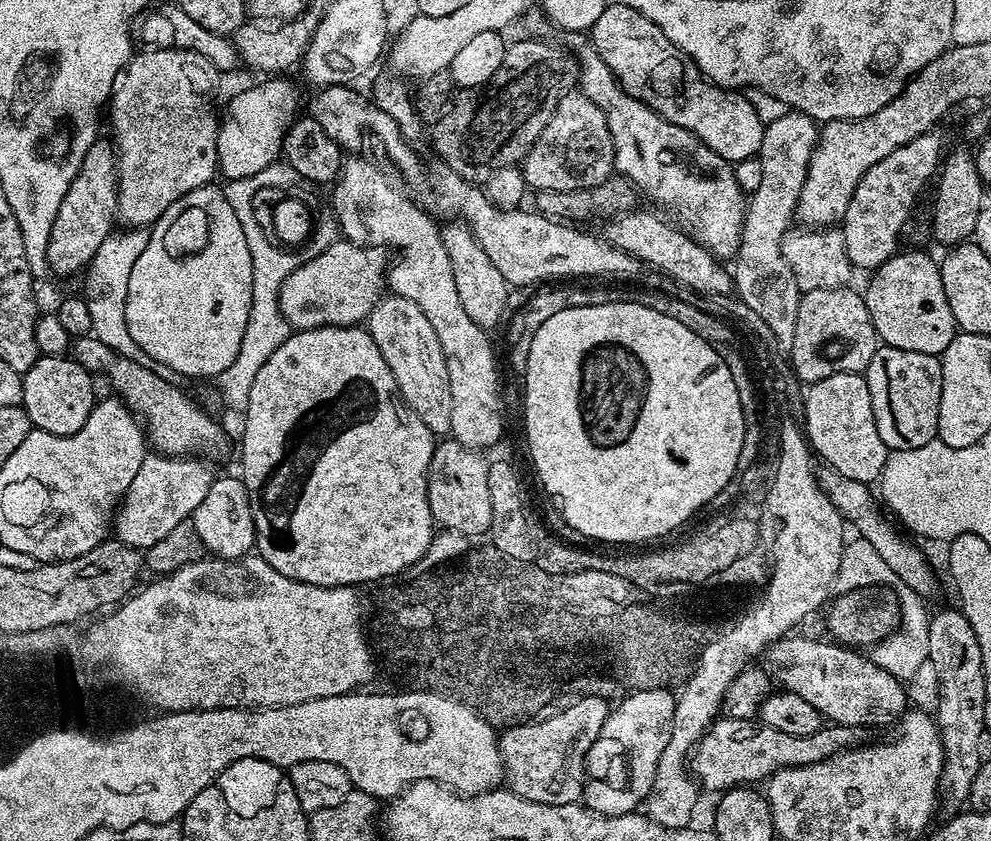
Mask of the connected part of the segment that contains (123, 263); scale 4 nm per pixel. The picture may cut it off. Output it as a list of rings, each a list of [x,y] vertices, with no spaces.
[[[142,226],[113,231],[103,240],[88,265],[85,274],[84,299],[90,311],[91,333],[110,346],[120,356],[139,359],[141,351],[126,325],[126,293],[129,289],[130,273],[149,241],[150,230]]]

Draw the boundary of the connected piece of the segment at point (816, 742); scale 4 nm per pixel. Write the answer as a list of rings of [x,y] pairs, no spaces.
[[[717,719],[708,727],[701,740],[690,753],[690,772],[697,785],[703,790],[721,793],[723,790],[737,786],[752,786],[760,780],[767,781],[778,770],[793,768],[794,766],[810,766],[814,762],[822,762],[834,754],[843,752],[846,748],[857,747],[865,739],[864,728],[851,728],[845,724],[829,723],[821,726],[814,734],[782,734],[782,730],[774,730],[774,726],[761,724],[759,719],[754,720],[725,720]]]

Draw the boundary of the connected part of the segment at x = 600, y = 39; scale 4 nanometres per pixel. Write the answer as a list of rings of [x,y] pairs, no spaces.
[[[618,2],[609,3],[590,30],[590,42],[598,50],[602,62],[610,66],[614,78],[624,87],[626,94],[653,108],[658,115],[666,118],[666,122],[682,126],[682,130],[690,130],[690,134],[697,136],[705,148],[714,150],[714,154],[729,162],[760,155],[765,124],[760,121],[743,91],[723,88],[707,80],[696,63],[680,52],[678,46],[674,46],[674,42],[670,42],[670,38],[666,38],[666,34],[662,34],[662,30],[654,26],[650,18],[646,18],[646,14],[638,14],[638,10]]]

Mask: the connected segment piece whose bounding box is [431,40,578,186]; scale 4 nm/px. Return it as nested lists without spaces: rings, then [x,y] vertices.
[[[548,40],[511,41],[498,74],[482,86],[457,91],[444,116],[431,129],[437,157],[464,180],[483,185],[499,168],[523,161],[558,102],[577,84],[578,68],[567,47],[559,48]]]

